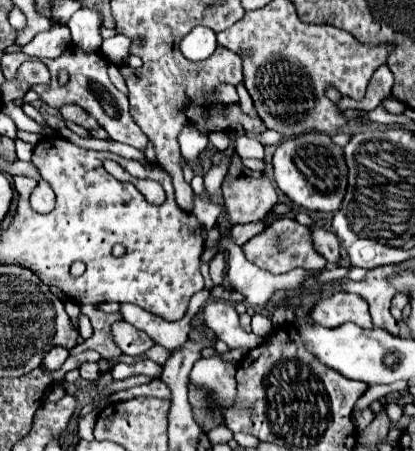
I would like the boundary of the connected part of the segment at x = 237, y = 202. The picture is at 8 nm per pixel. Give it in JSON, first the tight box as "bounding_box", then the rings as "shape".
{"bounding_box":[222,157,276,225],"shape":[[[234,157],[228,175],[222,181],[222,195],[230,221],[234,225],[244,225],[262,219],[276,199],[276,189],[264,173],[250,171]]]}

